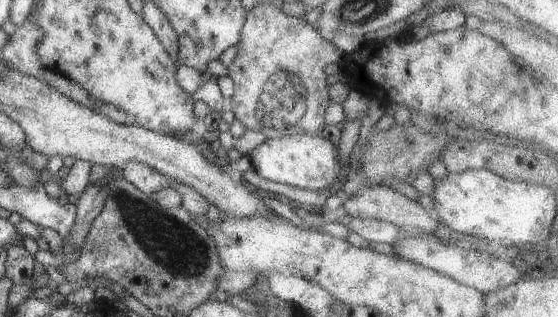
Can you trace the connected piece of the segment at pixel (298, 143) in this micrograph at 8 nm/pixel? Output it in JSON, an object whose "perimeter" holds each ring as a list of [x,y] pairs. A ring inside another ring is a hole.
{"perimeter":[[[296,133],[275,139],[264,139],[262,144],[253,148],[247,154],[253,170],[266,180],[288,184],[294,188],[320,190],[332,186],[336,180],[346,179],[346,174],[340,170],[337,148],[327,138],[319,135]]]}

